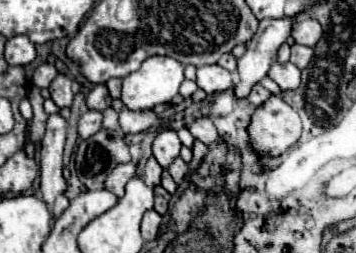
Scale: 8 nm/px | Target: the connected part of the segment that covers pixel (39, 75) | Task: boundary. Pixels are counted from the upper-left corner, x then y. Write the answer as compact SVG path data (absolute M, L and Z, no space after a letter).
M42 63L42 65L38 65L38 67L36 67L32 81L34 81L34 85L36 85L36 87L48 87L48 85L50 85L50 81L52 81L56 75L58 75L56 67L52 67L50 63Z

